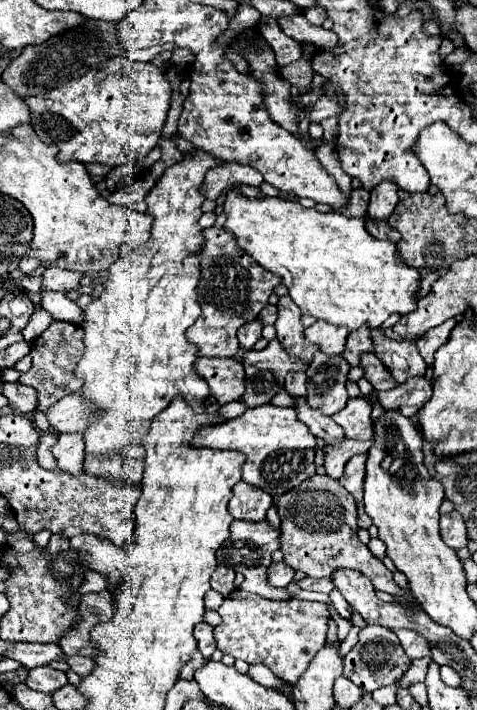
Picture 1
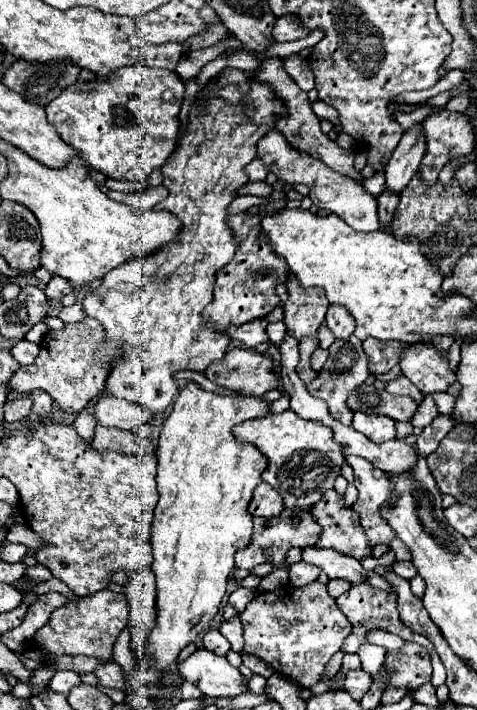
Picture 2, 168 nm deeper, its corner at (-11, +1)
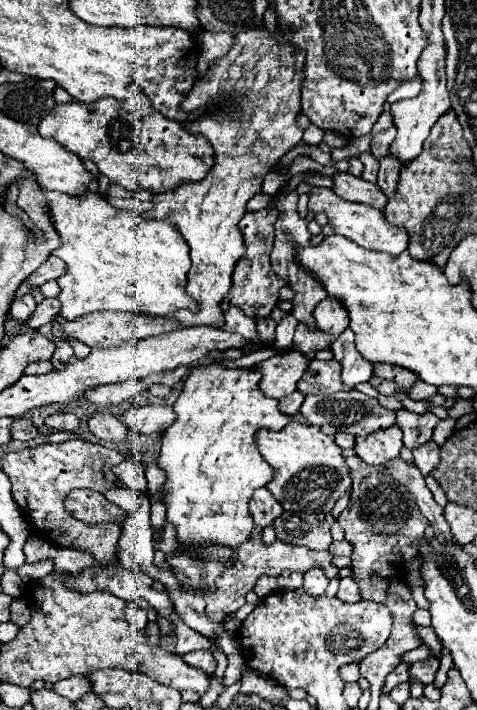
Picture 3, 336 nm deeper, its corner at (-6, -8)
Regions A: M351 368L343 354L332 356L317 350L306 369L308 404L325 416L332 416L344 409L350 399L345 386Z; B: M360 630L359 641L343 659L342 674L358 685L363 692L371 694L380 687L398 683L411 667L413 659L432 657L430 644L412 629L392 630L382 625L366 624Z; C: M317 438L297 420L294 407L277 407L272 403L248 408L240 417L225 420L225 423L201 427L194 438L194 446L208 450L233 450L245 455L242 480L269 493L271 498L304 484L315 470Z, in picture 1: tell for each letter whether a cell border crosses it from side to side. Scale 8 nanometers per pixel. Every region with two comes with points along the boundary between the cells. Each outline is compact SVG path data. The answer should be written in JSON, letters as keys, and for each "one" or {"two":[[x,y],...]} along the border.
{"A":"one","B":{"two":[[393,630],[392,632],[397,637],[401,647],[412,659]]},"C":"one"}

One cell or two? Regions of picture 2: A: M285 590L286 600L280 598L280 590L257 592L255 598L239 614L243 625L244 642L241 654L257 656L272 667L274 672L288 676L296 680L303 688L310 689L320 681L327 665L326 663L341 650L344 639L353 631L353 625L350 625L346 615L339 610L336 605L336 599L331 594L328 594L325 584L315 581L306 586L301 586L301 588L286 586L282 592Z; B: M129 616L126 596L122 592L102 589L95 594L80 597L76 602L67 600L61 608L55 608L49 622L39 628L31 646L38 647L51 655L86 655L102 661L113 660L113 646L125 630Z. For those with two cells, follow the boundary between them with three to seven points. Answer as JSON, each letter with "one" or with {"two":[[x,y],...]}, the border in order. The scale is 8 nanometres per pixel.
{"A":"one","B":"one"}

